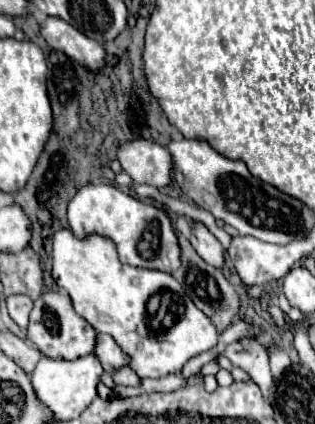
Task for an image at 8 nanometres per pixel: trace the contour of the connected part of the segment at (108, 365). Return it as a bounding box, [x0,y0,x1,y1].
[95,335,129,375]

